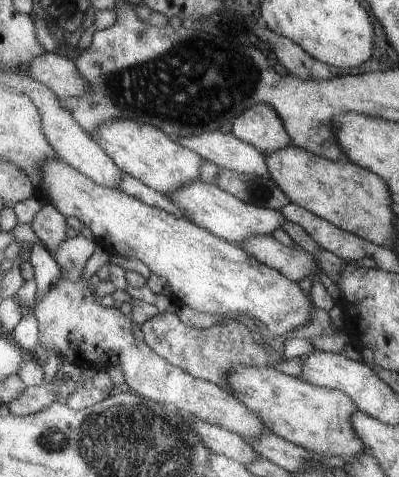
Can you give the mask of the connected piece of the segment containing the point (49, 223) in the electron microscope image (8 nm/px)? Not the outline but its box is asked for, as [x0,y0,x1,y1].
[32,203,69,253]

